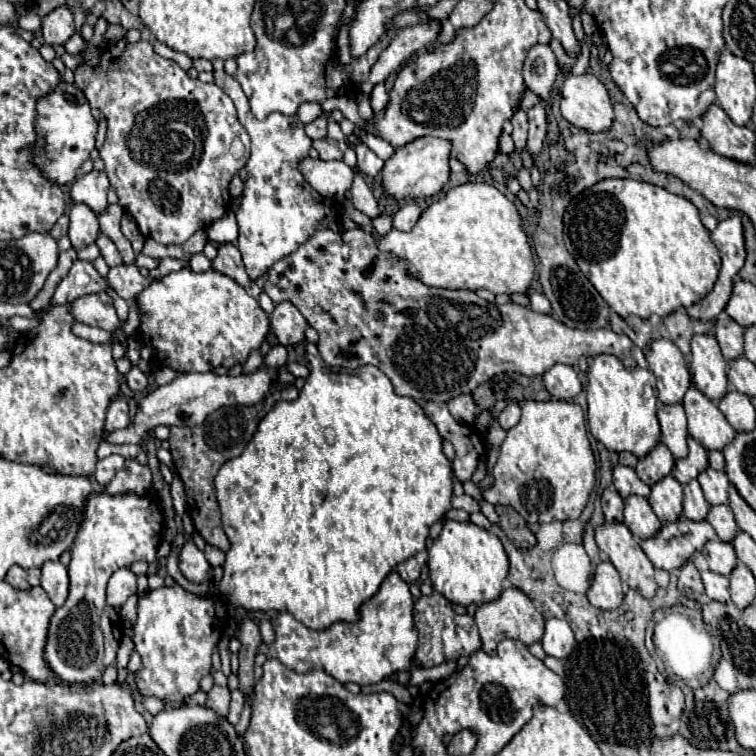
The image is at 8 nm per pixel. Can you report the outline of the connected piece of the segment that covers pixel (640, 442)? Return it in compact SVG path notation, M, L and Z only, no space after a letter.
M598 355L592 359L590 371L588 371L588 429L594 435L596 441L600 441L608 451L630 451L638 459L646 457L658 443L660 443L660 423L656 417L656 403L658 403L658 391L654 387L654 375L648 369L636 367L628 371L622 361L614 355Z

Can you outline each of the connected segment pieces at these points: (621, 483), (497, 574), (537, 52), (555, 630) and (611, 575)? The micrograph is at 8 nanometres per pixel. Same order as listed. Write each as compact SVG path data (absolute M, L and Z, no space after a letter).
M618 465L614 469L614 487L622 497L630 497L630 495L640 495L646 499L650 497L650 487L638 479L634 469L624 465Z
M448 521L440 537L428 549L428 569L434 591L450 599L454 605L488 603L500 597L502 581L508 575L508 555L500 539L486 529L466 521Z
M550 45L532 47L524 61L526 87L532 89L542 99L548 99L556 75L558 75L558 63Z
M556 617L546 619L542 647L548 655L558 657L558 659L566 659L574 649L574 633L572 633L568 621L556 619Z
M600 563L588 589L588 601L598 609L614 611L622 605L622 599L624 591L616 567L612 563Z

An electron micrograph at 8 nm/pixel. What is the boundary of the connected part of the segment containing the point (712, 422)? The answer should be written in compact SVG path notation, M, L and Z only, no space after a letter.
M696 387L688 389L682 405L688 417L688 431L694 439L698 439L698 443L716 451L722 451L722 447L732 443L736 431L720 413L718 405L702 395Z

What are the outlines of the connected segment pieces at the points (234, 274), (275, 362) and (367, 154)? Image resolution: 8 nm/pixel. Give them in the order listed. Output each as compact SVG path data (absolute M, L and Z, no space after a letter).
M234 243L218 245L218 255L212 259L212 269L232 277L238 285L242 285L246 289L254 283L246 275L246 269L244 269L244 263L242 263L242 255L240 255L240 251L238 251L238 247Z
M284 345L272 347L270 353L266 355L264 363L266 363L268 367L284 367L284 365L288 363L288 351L286 351L286 347L284 347Z
M358 143L356 145L356 155L358 155L358 167L360 167L360 171L364 175L376 177L382 171L384 161L372 149L368 149L364 143Z

